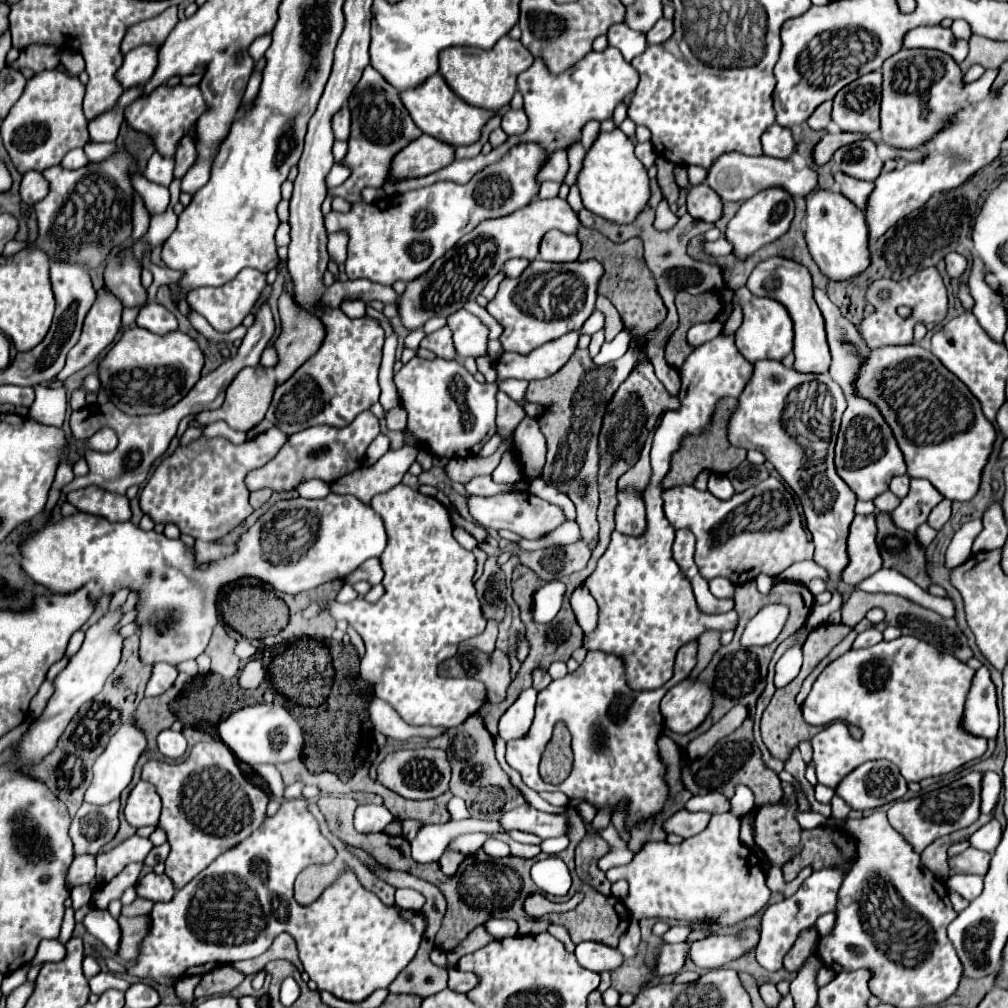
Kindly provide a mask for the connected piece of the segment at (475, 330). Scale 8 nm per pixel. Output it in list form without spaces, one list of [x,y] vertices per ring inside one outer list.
[[[457,310],[447,318],[447,326],[453,332],[455,350],[461,358],[477,358],[487,354],[489,330],[479,322],[479,318],[475,318],[467,310]]]

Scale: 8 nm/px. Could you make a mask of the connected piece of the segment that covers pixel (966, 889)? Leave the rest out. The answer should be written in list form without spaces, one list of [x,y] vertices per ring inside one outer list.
[[[955,874],[945,884],[947,884],[947,890],[959,892],[965,900],[973,900],[983,892],[983,878],[975,874],[969,874],[969,876]]]

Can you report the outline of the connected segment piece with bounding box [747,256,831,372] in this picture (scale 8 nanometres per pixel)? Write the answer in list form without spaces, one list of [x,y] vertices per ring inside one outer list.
[[[771,256],[755,266],[753,274],[749,276],[747,288],[751,290],[751,294],[775,298],[777,302],[781,302],[787,308],[787,312],[793,320],[793,326],[795,326],[795,350],[793,350],[795,352],[795,370],[827,372],[827,368],[831,364],[831,354],[829,354],[829,346],[827,346],[827,338],[825,338],[825,322],[823,322],[821,310],[817,308],[817,302],[813,298],[813,278],[811,278],[809,270],[795,260]]]

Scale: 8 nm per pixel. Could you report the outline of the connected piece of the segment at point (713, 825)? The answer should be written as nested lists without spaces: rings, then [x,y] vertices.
[[[731,812],[712,815],[710,824],[699,836],[687,838],[681,844],[647,840],[629,864],[607,870],[609,882],[621,879],[629,882],[629,898],[625,898],[625,906],[635,920],[661,918],[661,920],[679,920],[685,924],[711,920],[719,926],[729,928],[763,912],[771,898],[771,890],[765,884],[765,870],[761,868],[757,854],[741,844],[739,818],[733,816]]]

